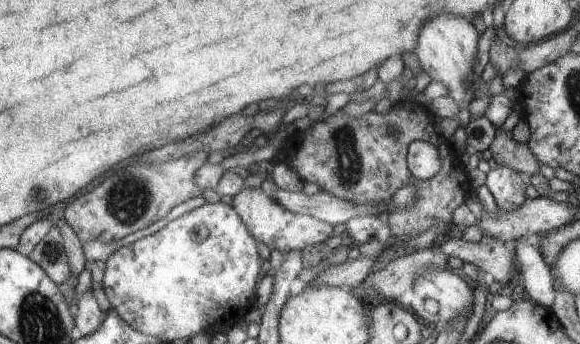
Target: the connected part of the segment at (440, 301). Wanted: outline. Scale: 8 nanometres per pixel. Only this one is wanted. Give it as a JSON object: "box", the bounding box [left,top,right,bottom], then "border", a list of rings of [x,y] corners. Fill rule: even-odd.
{"box":[409,269,474,327],"border":[[[425,269],[418,275],[417,282],[413,288],[412,302],[409,309],[418,314],[422,320],[433,327],[438,322],[447,324],[456,317],[470,317],[474,310],[474,292],[472,288],[456,274],[448,269]]]}

